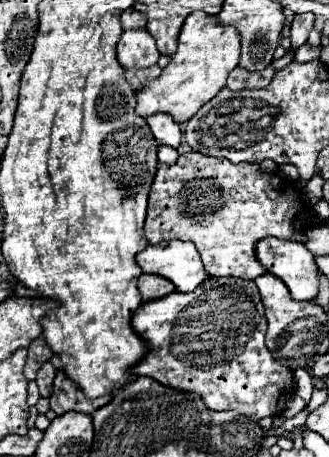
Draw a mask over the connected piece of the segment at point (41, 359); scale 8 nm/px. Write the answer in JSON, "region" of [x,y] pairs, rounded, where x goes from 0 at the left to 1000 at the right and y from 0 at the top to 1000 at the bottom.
{"region":[[[109,740],[103,748],[91,748],[85,788],[79,788],[79,801],[73,801],[73,823],[85,832],[103,832],[116,805],[152,783],[158,783],[158,766],[140,757],[140,748],[128,740]]]}

